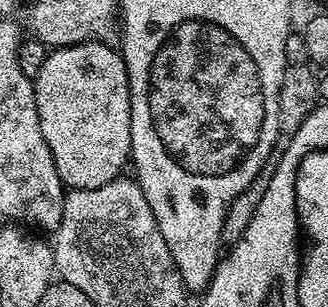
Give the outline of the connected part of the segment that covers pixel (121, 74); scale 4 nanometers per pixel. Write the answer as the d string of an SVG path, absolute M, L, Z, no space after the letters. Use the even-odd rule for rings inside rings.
M90 42L54 48L33 80L43 138L66 189L98 188L118 179L131 160L127 70L116 47Z

